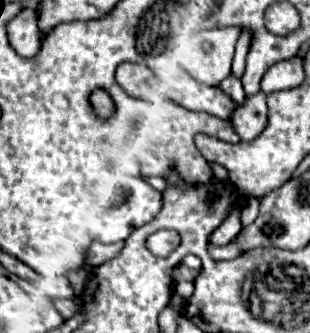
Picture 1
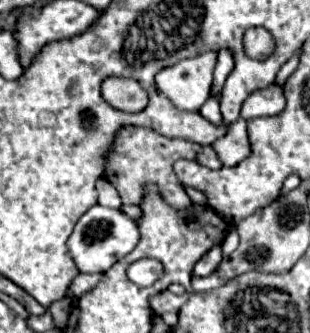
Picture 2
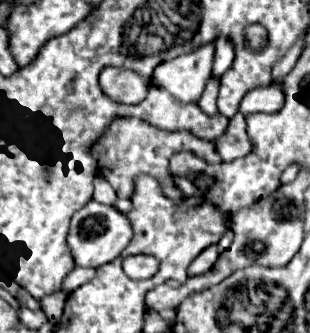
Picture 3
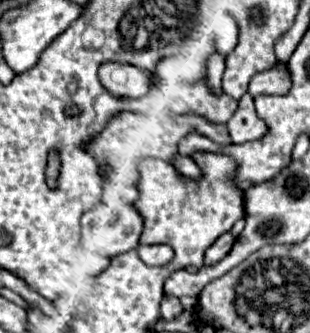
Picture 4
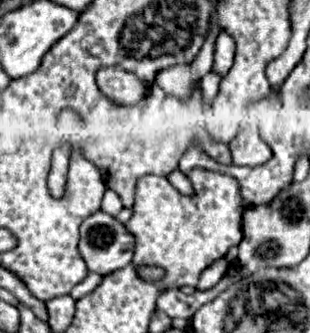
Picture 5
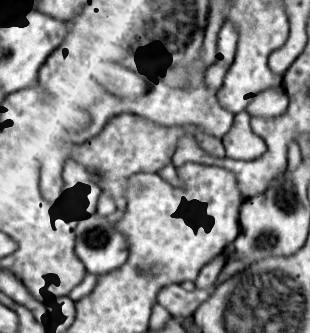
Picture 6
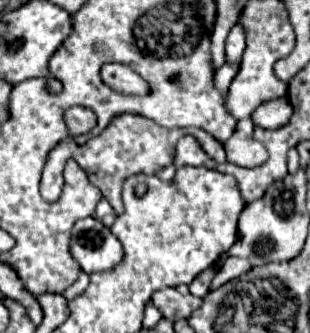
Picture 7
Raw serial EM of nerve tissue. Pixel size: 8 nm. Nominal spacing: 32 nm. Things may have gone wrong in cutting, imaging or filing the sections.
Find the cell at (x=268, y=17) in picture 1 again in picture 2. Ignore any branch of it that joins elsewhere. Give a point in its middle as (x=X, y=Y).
(x=258, y=45)

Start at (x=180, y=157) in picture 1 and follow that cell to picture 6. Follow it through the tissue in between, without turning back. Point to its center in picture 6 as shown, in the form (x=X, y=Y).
(x=130, y=146)

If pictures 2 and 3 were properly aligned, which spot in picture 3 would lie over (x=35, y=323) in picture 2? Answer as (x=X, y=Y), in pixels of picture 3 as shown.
(x=31, y=317)

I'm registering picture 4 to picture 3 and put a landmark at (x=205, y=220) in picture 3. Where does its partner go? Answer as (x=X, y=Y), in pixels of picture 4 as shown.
(x=218, y=203)

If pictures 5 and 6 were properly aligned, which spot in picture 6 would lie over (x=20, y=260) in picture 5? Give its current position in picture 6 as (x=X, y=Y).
(x=18, y=264)

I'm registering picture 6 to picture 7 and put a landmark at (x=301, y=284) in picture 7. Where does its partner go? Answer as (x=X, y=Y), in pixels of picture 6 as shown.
(x=306, y=274)

